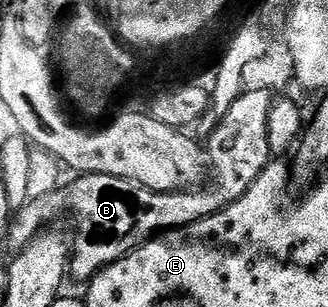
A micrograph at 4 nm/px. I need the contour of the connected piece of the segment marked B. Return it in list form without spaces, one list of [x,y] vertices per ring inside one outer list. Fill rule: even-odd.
[[[246,90],[236,100],[234,107],[226,111],[218,127],[207,134],[206,156],[212,182],[209,180],[187,191],[156,193],[137,181],[122,179],[118,175],[86,173],[75,178],[76,182],[65,191],[64,197],[60,197],[59,192],[50,193],[29,200],[27,205],[20,208],[24,212],[24,237],[35,237],[49,224],[47,221],[51,217],[58,216],[63,209],[69,209],[76,216],[76,237],[74,233],[70,241],[68,271],[73,278],[91,279],[145,241],[174,229],[185,229],[222,211],[230,203],[242,199],[258,175],[262,175],[269,161],[273,160],[274,154],[266,131],[273,100],[269,90]]]

